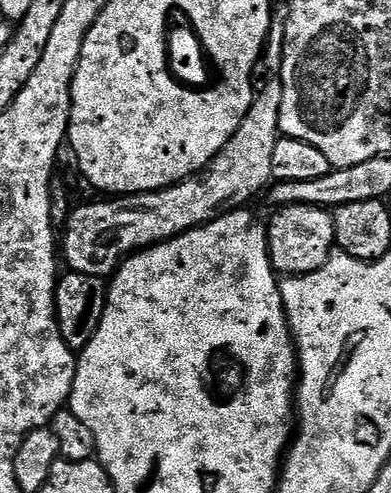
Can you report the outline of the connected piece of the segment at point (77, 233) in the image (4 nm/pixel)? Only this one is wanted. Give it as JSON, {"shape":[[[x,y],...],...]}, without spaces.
{"shape":[[[279,33],[275,37],[267,37],[267,41],[275,41],[275,45],[266,45],[261,58],[262,68],[271,72],[271,78],[256,92],[255,101],[249,107],[243,122],[237,127],[235,134],[229,139],[224,149],[211,160],[207,166],[187,177],[177,185],[169,185],[165,189],[153,189],[149,193],[132,193],[119,195],[114,199],[99,199],[92,205],[77,204],[68,216],[66,228],[61,233],[61,257],[67,260],[66,268],[73,273],[84,273],[104,279],[110,278],[121,262],[130,257],[132,253],[157,245],[160,241],[170,241],[181,233],[196,229],[199,225],[207,225],[211,221],[232,209],[238,209],[248,204],[254,193],[259,193],[268,188],[272,180],[271,168],[273,167],[273,147],[281,136],[279,132],[279,112],[281,111],[281,91],[283,84],[277,74],[281,71],[279,63]]]}

